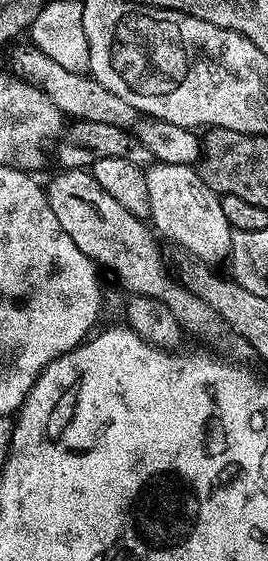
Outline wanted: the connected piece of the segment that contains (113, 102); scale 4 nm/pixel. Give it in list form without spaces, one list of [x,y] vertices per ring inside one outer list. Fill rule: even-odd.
[[[25,45],[18,51],[18,67],[23,80],[29,81],[43,94],[47,95],[63,113],[63,116],[77,121],[100,121],[100,125],[116,125],[117,127],[133,128],[136,123],[136,112],[128,101],[116,97],[116,93],[108,93],[100,81],[81,71],[69,71],[56,65],[52,57],[44,57],[44,53],[35,51],[33,46]],[[71,115],[71,116],[70,116]]]

